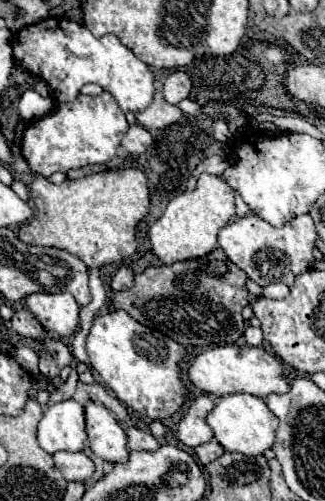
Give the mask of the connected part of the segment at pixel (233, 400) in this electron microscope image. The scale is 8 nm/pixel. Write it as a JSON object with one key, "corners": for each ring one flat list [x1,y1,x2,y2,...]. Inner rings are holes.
{"corners":[[233,393,221,397,221,401,207,415,207,425,211,427,215,441,223,445,225,451,237,451,249,457,261,455,271,447,275,439,275,415,271,415,263,399,249,393]]}

